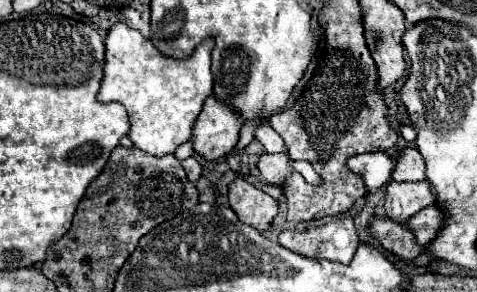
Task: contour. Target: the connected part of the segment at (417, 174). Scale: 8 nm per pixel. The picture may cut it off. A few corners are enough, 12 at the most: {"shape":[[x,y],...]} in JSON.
{"shape":[[416,148],[394,154],[394,180],[426,180]]}

